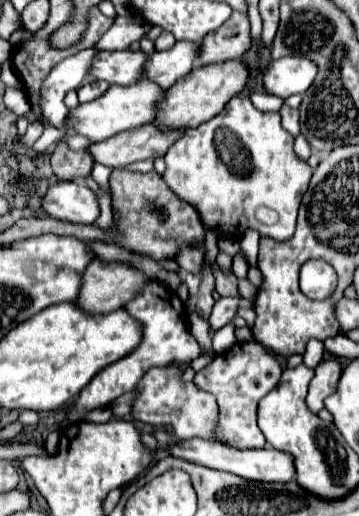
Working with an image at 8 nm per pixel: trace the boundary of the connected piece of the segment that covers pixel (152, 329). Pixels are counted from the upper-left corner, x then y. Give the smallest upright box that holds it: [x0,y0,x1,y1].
[67,280,201,422]

